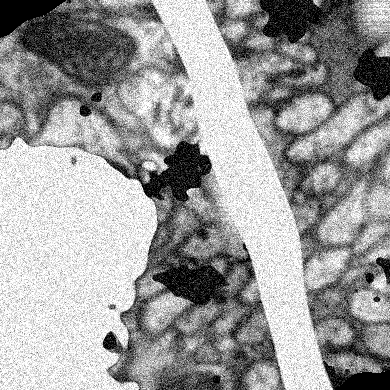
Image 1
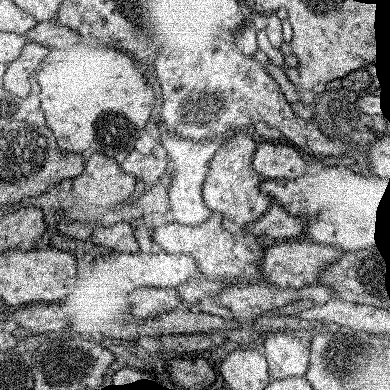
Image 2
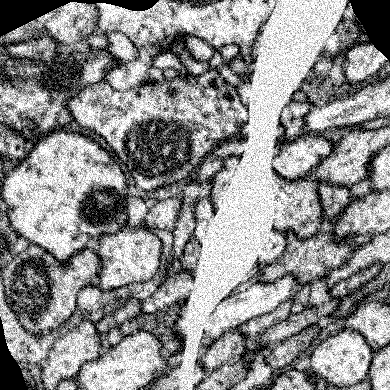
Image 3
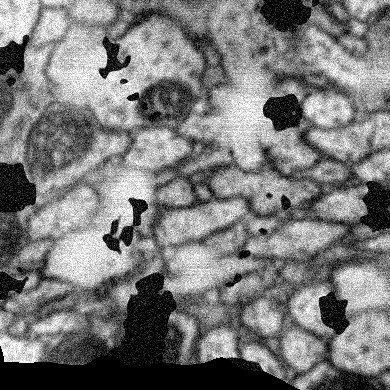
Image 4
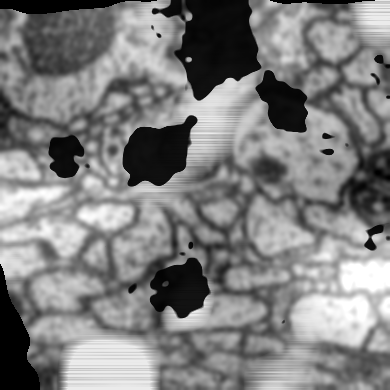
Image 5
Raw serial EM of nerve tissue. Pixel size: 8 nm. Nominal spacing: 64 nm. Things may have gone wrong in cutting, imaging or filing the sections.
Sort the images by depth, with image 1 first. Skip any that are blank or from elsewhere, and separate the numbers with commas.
1, 4, 2, 3, 5

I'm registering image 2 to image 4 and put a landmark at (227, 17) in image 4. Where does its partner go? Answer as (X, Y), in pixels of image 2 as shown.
(184, 61)

